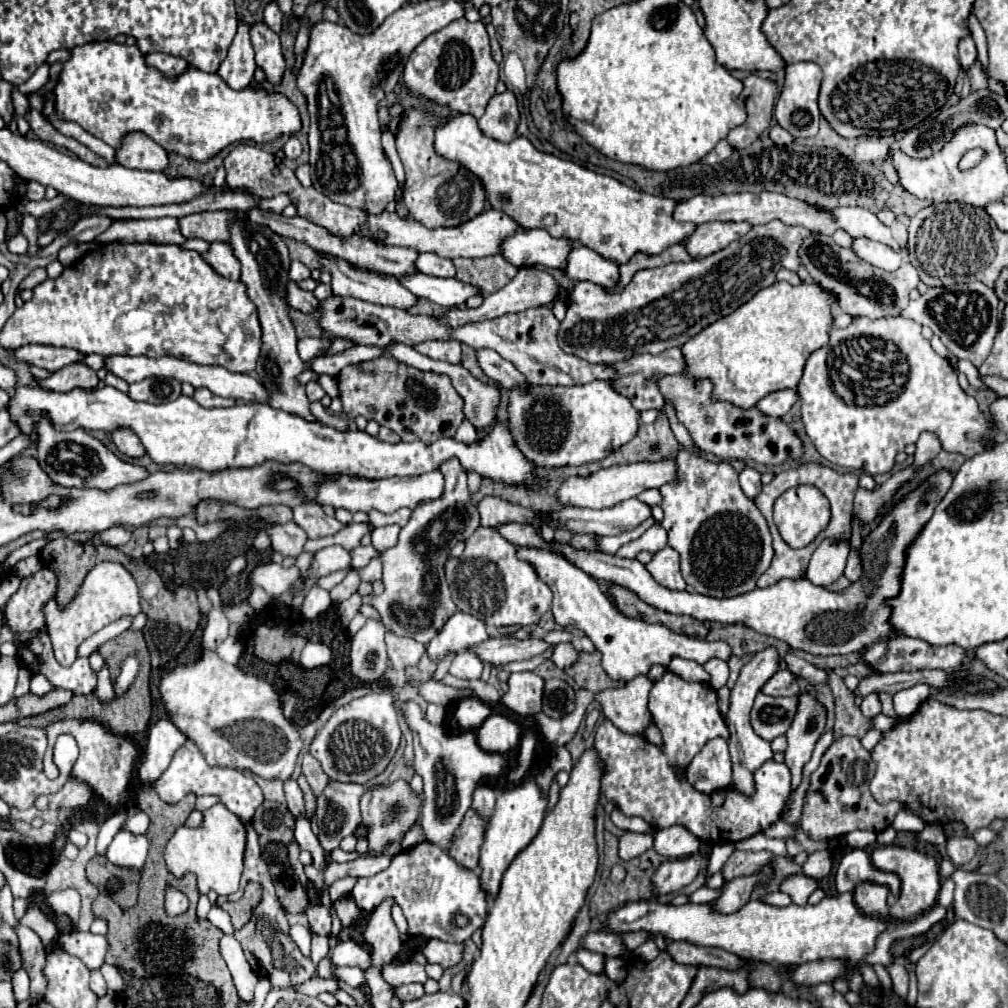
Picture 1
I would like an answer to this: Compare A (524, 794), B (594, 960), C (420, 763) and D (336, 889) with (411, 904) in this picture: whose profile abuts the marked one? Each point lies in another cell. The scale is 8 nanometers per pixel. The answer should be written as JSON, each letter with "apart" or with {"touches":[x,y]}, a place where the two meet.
{"A":{"touches":[482,887]},"B":"apart","C":{"touches":[436,845]},"D":{"touches":[354,885]}}

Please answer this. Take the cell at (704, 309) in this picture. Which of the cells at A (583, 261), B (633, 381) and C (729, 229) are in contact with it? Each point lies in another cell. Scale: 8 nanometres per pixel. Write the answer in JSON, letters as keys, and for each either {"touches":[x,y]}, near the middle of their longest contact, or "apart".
{"A":{"touches":[593,283]},"B":{"touches":[645,353]},"C":{"touches":[724,247]}}

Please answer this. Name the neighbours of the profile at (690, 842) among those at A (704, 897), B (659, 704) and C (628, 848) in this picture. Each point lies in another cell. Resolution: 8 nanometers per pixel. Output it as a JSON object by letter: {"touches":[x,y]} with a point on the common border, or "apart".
{"A":"apart","B":{"touches":[683,827]},"C":{"touches":[652,841]}}

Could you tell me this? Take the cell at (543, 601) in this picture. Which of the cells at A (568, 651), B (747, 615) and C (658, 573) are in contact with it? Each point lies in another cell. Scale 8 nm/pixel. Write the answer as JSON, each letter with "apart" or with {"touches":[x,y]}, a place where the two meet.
{"A":"apart","B":{"touches":[504,537]},"C":"apart"}

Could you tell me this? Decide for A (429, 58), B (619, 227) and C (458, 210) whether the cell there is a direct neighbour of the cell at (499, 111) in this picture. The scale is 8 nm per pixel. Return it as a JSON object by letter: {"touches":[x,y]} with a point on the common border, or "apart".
{"A":{"touches":[485,106]},"B":{"touches":[492,137]},"C":"apart"}

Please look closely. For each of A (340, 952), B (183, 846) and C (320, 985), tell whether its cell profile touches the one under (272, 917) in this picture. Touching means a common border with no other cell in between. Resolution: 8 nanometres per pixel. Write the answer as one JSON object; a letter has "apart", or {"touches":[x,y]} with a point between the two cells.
{"A":"apart","B":{"touches":[242,865]},"C":{"touches":[303,982]}}

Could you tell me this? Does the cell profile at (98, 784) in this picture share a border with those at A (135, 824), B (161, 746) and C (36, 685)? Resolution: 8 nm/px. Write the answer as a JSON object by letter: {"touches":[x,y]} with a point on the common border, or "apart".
{"A":"apart","B":{"touches":[136,764]},"C":"apart"}

